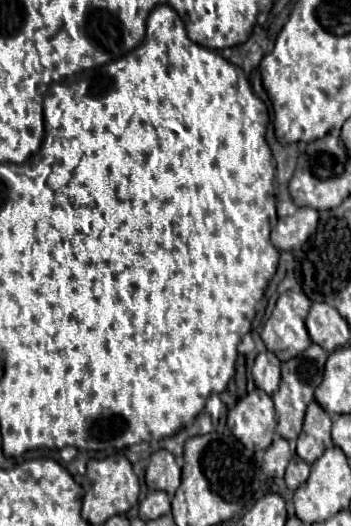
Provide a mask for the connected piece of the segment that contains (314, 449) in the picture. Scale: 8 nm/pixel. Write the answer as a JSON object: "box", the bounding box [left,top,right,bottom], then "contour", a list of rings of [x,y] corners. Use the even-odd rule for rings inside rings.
{"box":[297,401,333,463],"contour":[[[313,401],[307,407],[303,431],[297,439],[297,455],[305,463],[313,463],[317,457],[323,455],[327,447],[333,447],[331,441],[331,417],[323,411],[323,407]]]}

